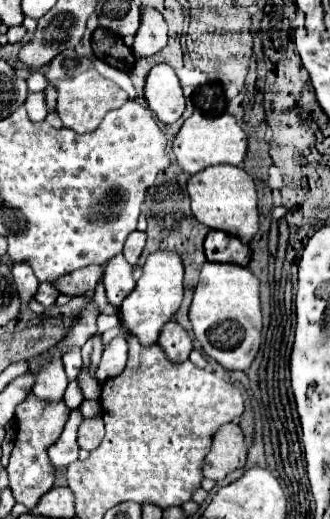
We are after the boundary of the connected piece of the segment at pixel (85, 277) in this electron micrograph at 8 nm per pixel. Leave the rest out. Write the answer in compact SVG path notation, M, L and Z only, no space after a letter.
M88 265L86 269L76 269L74 273L66 277L58 277L58 281L52 281L54 287L64 293L64 295L78 295L78 293L88 293L94 291L96 283L102 277L102 265Z

